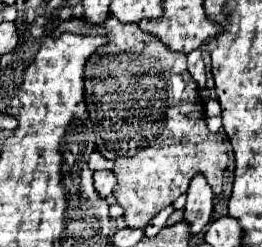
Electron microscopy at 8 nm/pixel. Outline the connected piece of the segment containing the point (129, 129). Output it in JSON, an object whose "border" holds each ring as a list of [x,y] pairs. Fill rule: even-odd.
{"border":[[[109,16],[103,24],[89,24],[81,18],[67,20],[57,26],[57,32],[77,32],[77,34],[105,34],[109,44],[103,46],[85,70],[85,100],[89,106],[89,118],[95,122],[97,130],[97,150],[115,162],[113,174],[117,178],[113,196],[123,206],[125,224],[129,228],[145,228],[161,208],[173,204],[183,192],[187,192],[191,178],[201,172],[215,192],[221,194],[223,172],[227,168],[227,144],[221,134],[211,134],[203,116],[203,100],[199,98],[197,86],[187,72],[187,56],[181,52],[167,50],[165,44],[153,34],[145,34],[135,22],[123,24],[117,18]],[[171,72],[181,74],[183,86],[173,86],[171,90]]]}

